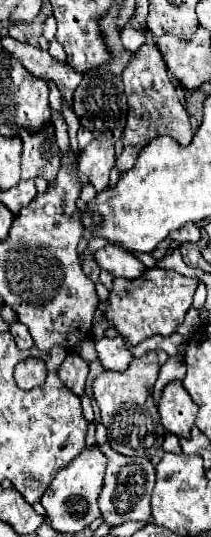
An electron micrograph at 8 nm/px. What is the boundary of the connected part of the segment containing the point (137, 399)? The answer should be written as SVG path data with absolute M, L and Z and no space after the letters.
M149 352L141 358L135 358L123 374L101 372L93 384L93 396L101 410L101 422L107 428L107 442L113 450L125 456L149 458L153 464L163 458L163 440L165 428L159 420L159 412L153 400L153 386L159 374L157 354Z

